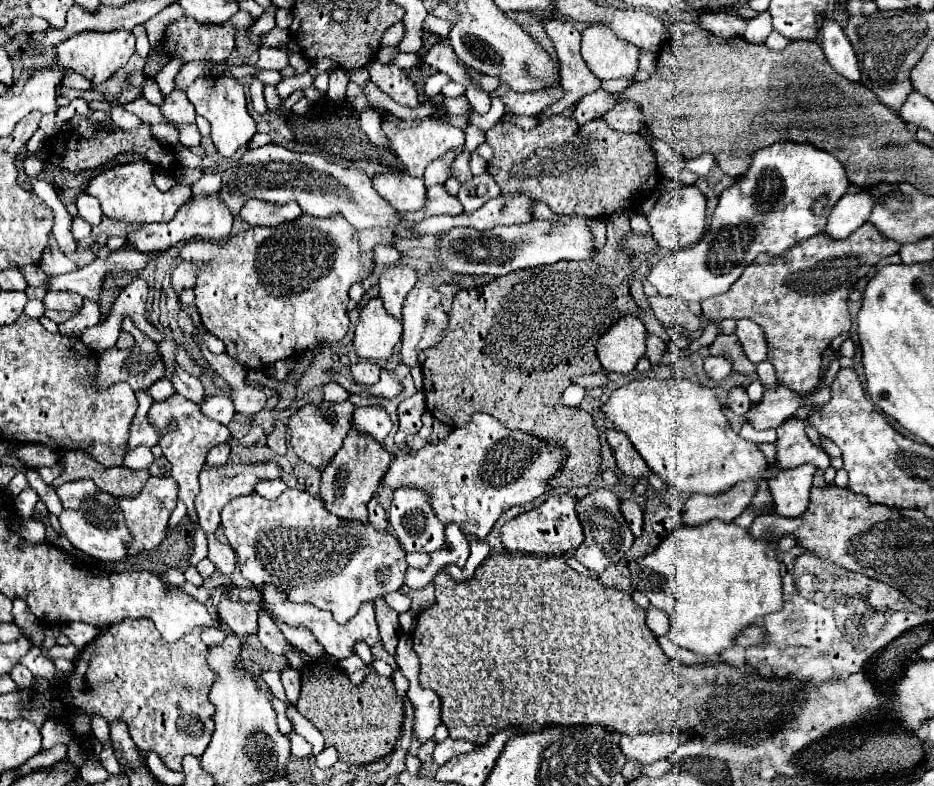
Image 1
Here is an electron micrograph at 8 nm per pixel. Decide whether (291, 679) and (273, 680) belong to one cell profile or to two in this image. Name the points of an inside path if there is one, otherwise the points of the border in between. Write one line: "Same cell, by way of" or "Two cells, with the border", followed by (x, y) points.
Two cells, with the border (281, 672), (281, 682), (283, 684), (285, 694), (287, 698), (292, 702), (292, 705)

